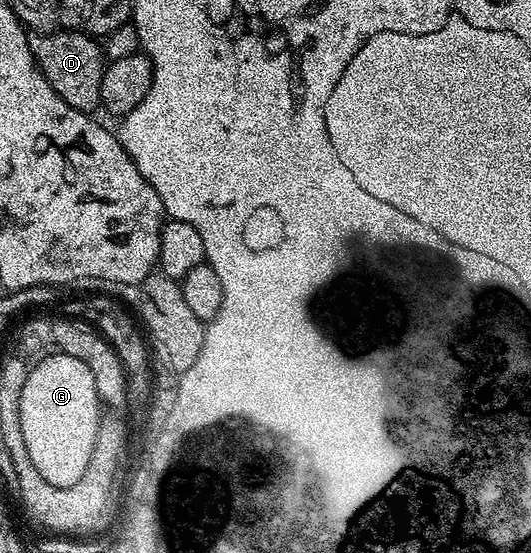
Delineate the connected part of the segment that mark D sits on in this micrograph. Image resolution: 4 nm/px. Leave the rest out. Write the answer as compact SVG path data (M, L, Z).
M56 29L54 32L32 30L27 35L33 60L39 71L49 80L53 92L73 108L84 112L95 112L101 103L101 76L105 65L102 45L83 30Z

